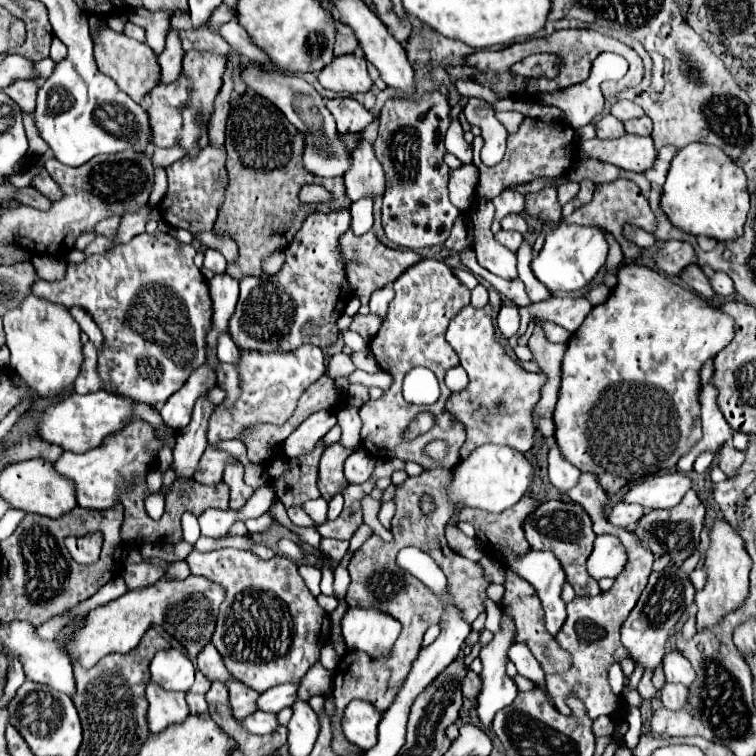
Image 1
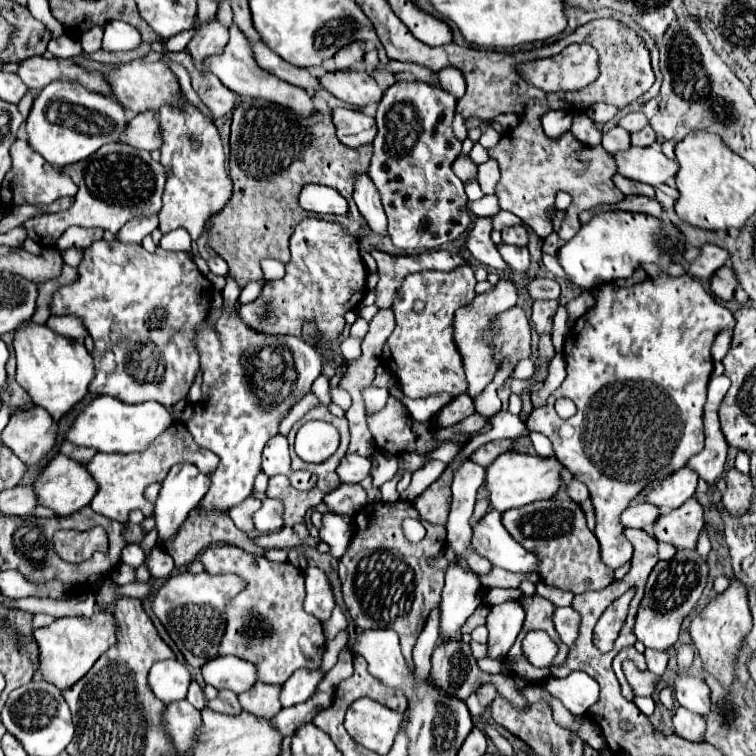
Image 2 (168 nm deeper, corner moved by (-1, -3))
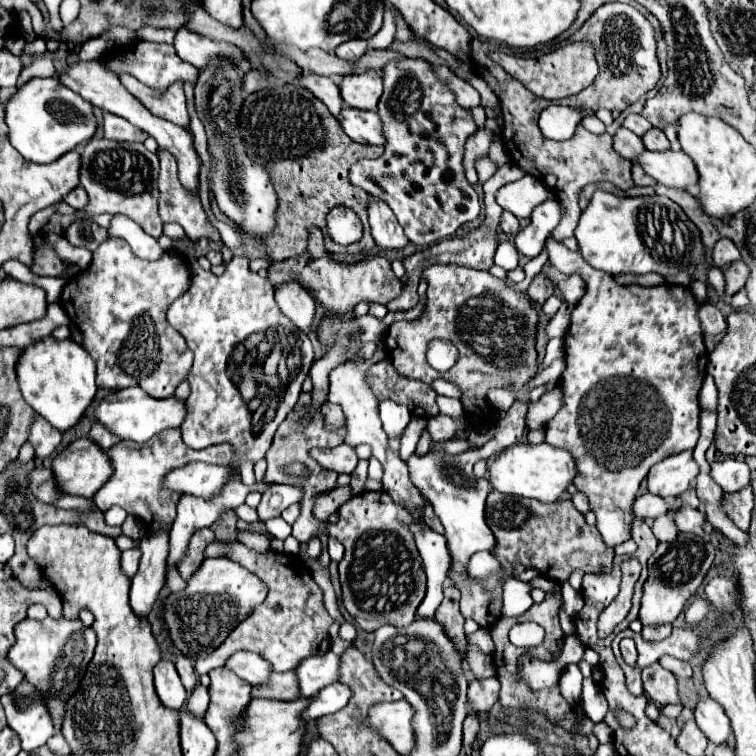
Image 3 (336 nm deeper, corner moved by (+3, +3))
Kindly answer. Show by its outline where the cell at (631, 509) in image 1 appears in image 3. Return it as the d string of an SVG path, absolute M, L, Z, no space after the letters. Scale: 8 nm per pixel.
M647 493L647 495L641 495L635 499L633 511L635 511L635 517L639 517L639 519L647 519L647 517L655 519L659 515L665 515L669 511L669 507L663 497Z

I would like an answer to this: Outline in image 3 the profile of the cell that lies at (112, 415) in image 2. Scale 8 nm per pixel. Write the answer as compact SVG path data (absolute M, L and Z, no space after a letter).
M127 387L121 391L109 393L99 407L95 409L97 423L105 425L111 433L115 433L121 439L131 439L135 443L147 443L153 435L179 427L185 419L185 401L177 399L175 395L165 397L165 399L155 399L141 391L141 387Z

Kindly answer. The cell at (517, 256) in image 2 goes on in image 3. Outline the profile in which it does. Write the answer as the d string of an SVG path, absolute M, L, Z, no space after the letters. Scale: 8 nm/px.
M545 201L531 213L531 221L515 237L515 247L525 257L533 259L545 249L545 241L561 219L561 205L557 201Z

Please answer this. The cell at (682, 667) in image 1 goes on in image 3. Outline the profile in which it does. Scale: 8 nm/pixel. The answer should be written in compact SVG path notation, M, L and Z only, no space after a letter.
M699 697L697 701L699 703L695 707L695 721L699 729L705 733L705 737L715 745L731 743L733 741L731 723L721 705L711 697Z

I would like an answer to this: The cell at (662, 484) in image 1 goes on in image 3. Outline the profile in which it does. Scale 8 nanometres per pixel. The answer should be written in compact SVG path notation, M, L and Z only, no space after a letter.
M689 449L677 453L651 467L647 475L649 493L659 497L677 497L691 487L697 475L699 475L699 467L693 459L693 451Z

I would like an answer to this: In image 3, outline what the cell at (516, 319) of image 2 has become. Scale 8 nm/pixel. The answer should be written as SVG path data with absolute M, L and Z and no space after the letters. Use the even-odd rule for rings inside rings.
M431 265L423 271L423 277L429 281L429 303L427 311L417 321L397 321L389 327L385 347L393 359L395 369L405 375L409 373L411 379L437 379L443 377L451 383L455 383L461 391L461 401L465 407L465 413L481 413L483 419L487 419L487 413L491 411L485 395L491 389L497 387L509 387L515 393L515 401L525 401L529 397L529 389L525 389L525 383L537 375L537 351L535 351L535 335L537 335L537 323L539 323L539 311L533 307L533 303L527 299L525 293L515 291L513 287L505 285L505 281L493 277L489 271L469 269L461 265ZM431 339L449 339L459 349L459 361L455 367L451 367L445 373L435 371L431 365L425 363L425 347Z

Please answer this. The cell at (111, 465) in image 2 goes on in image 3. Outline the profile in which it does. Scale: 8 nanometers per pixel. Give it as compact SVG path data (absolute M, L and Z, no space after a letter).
M167 429L161 435L155 435L145 445L119 441L107 453L113 463L113 475L95 493L95 497L93 497L95 505L101 511L107 511L111 505L119 505L129 515L137 517L143 525L147 525L145 527L147 531L161 531L161 527L171 527L171 521L175 519L175 507L177 507L181 494L167 491L163 487L165 475L171 469L183 467L191 461L205 461L205 463L213 463L213 465L229 465L233 461L233 447L229 447L229 443L211 445L211 447L195 451L183 443L179 429Z

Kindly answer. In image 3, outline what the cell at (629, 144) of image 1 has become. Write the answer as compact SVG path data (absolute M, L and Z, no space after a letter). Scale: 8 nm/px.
M645 151L637 161L647 175L665 187L689 189L697 185L697 167L683 151Z

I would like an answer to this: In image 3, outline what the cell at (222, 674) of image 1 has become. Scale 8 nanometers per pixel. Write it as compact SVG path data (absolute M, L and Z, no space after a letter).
M239 651L235 653L229 661L227 667L233 669L241 679L245 679L251 685L261 685L269 681L271 675L271 667L269 661L265 661L261 655L251 653L251 651Z

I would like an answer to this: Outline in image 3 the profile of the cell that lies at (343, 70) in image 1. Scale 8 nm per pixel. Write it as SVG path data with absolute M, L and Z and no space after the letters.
M377 71L343 77L341 97L349 107L375 111L381 93L383 93L383 79Z

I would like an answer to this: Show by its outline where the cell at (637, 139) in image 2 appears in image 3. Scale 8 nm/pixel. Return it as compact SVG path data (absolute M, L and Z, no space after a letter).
M655 127L643 135L643 143L649 151L667 151L667 149L671 149L671 143L665 137L665 133L661 129L655 129Z

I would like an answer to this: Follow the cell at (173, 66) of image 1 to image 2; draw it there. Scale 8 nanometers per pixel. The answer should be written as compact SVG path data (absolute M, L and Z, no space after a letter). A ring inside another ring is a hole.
M181 91L181 105L163 105L159 109L159 121L163 135L161 163L173 169L171 177L167 177L163 193L163 207L159 211L159 229L161 233L169 233L181 227L187 229L191 239L195 241L205 231L209 217L221 211L233 195L233 183L225 169L221 137L213 121L207 115L203 115L193 103L189 103L183 91ZM191 139L197 139L201 147L191 149Z

